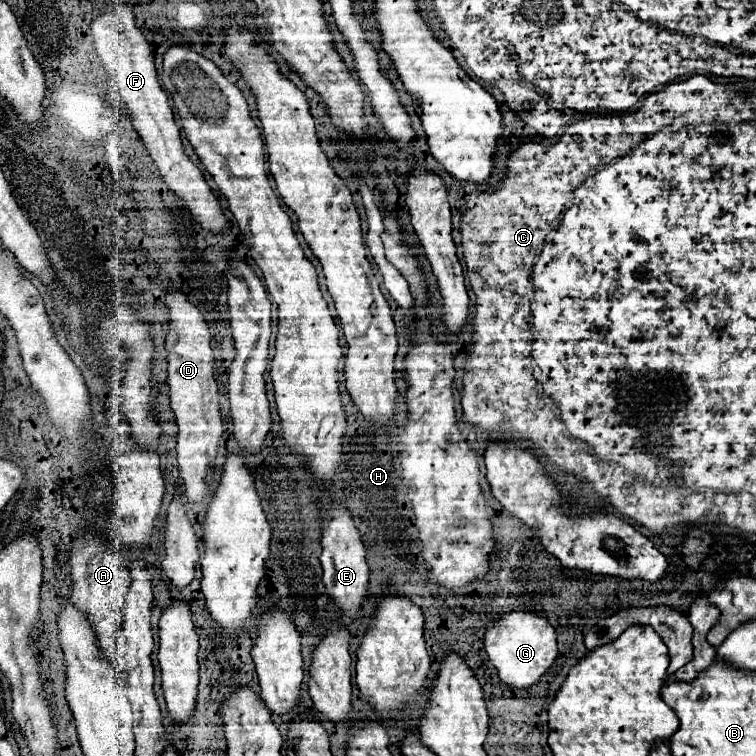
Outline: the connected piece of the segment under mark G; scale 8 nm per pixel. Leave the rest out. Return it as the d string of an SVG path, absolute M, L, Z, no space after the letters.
M508 611L500 619L486 623L484 647L500 673L500 679L510 683L516 689L528 689L548 671L554 663L556 651L556 631L554 627L540 615L532 611Z

